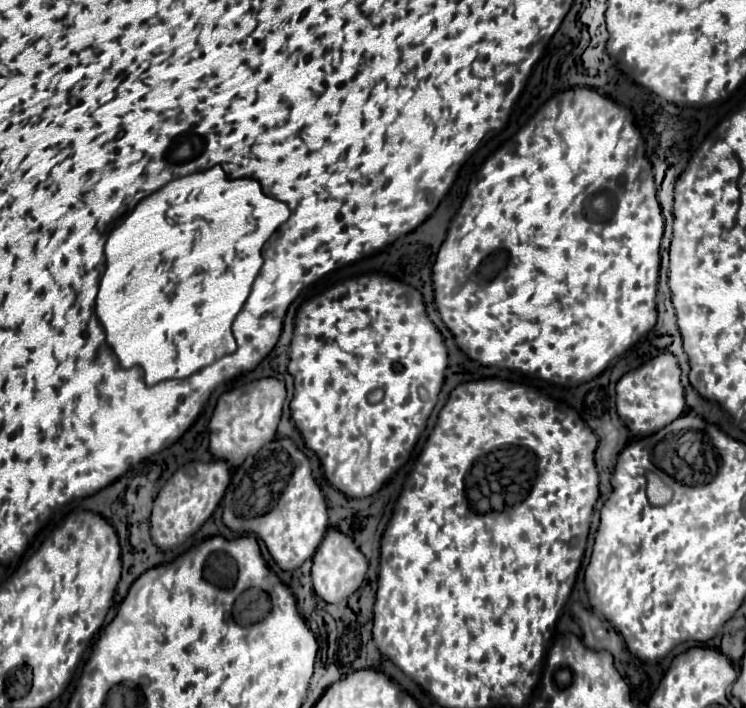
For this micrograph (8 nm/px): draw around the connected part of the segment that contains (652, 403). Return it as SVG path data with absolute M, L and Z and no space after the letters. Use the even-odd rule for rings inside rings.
M671 352L659 354L641 368L625 374L617 382L617 412L633 436L643 438L677 420L685 410L685 394L681 386L681 368Z

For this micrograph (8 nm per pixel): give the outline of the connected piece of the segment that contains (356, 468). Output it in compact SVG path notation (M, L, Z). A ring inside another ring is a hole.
M365 274L361 278L355 278L355 280L349 280L345 284L337 283L337 286L333 286L331 290L316 295L307 300L299 312L297 312L297 326L295 326L295 334L293 334L293 342L291 342L291 362L289 362L289 374L295 378L295 394L293 394L293 400L291 400L291 416L295 420L295 426L297 430L301 432L307 448L311 448L319 460L321 460L321 466L323 466L323 472L327 476L327 480L339 490L343 492L345 496L351 496L351 498L367 498L375 492L381 490L381 486L387 482L387 478L397 472L399 468L399 458L401 454L405 452L407 444L415 444L419 434L425 430L427 426L427 418L431 414L431 410L435 408L437 404L437 396L439 396L439 390L445 382L445 368L447 368L447 348L443 344L443 338L439 334L435 324L429 320L427 312L425 312L425 304L423 304L423 296L419 290L407 286L407 284L401 284L393 278L387 278L383 274ZM381 388L385 392L383 400L377 402L377 404L369 404L367 402L367 396L369 392Z

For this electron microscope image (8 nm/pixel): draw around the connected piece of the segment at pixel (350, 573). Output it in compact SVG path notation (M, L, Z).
M329 528L321 546L317 548L317 554L313 556L311 578L313 578L315 594L329 604L337 604L337 602L349 598L361 586L365 574L367 574L367 558L361 554L361 550L355 546L355 542L349 536L345 536L343 532Z

